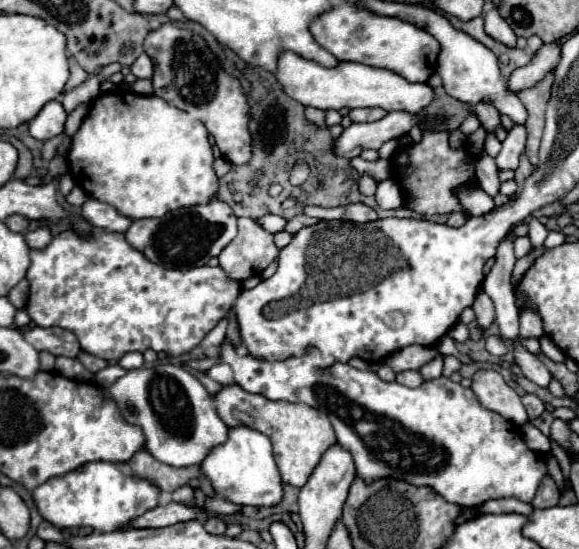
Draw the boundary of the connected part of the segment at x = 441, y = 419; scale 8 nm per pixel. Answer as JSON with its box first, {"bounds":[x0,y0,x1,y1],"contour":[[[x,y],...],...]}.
{"bounds":[220,342,548,508],"contour":[[[228,342],[222,344],[220,352],[220,360],[232,366],[236,384],[246,392],[262,394],[268,400],[302,402],[324,412],[334,426],[338,444],[352,452],[356,476],[366,484],[382,478],[404,480],[412,486],[428,486],[446,502],[462,508],[480,506],[492,498],[518,498],[522,502],[532,502],[540,480],[544,474],[548,474],[544,458],[524,444],[518,426],[502,416],[496,416],[496,412],[488,412],[488,408],[476,400],[476,394],[470,388],[462,388],[446,376],[428,380],[418,388],[408,388],[396,382],[384,382],[376,372],[356,370],[350,364],[334,364],[328,370],[320,370],[314,366],[314,358],[316,352],[308,350],[304,356],[266,362],[252,356],[238,356]]]}

